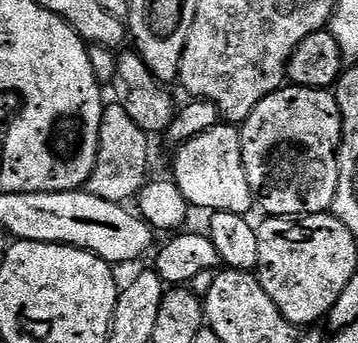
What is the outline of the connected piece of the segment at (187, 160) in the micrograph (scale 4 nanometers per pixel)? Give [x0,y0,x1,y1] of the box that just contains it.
[173,125,256,217]

